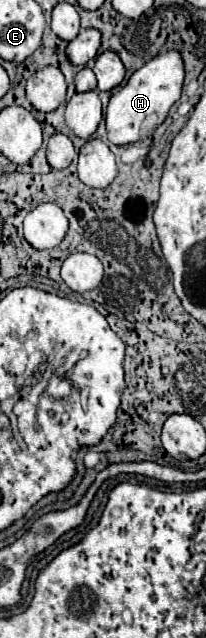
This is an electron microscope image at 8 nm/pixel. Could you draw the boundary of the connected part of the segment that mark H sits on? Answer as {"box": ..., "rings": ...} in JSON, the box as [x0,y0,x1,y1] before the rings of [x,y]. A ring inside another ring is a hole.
{"box":[105,51,183,145],"rings":[[[169,51],[165,55],[157,55],[141,69],[137,69],[129,81],[117,89],[107,105],[105,123],[107,123],[107,137],[115,145],[129,145],[141,139],[147,139],[167,117],[171,105],[181,97],[183,87],[183,59],[177,51]]]}

